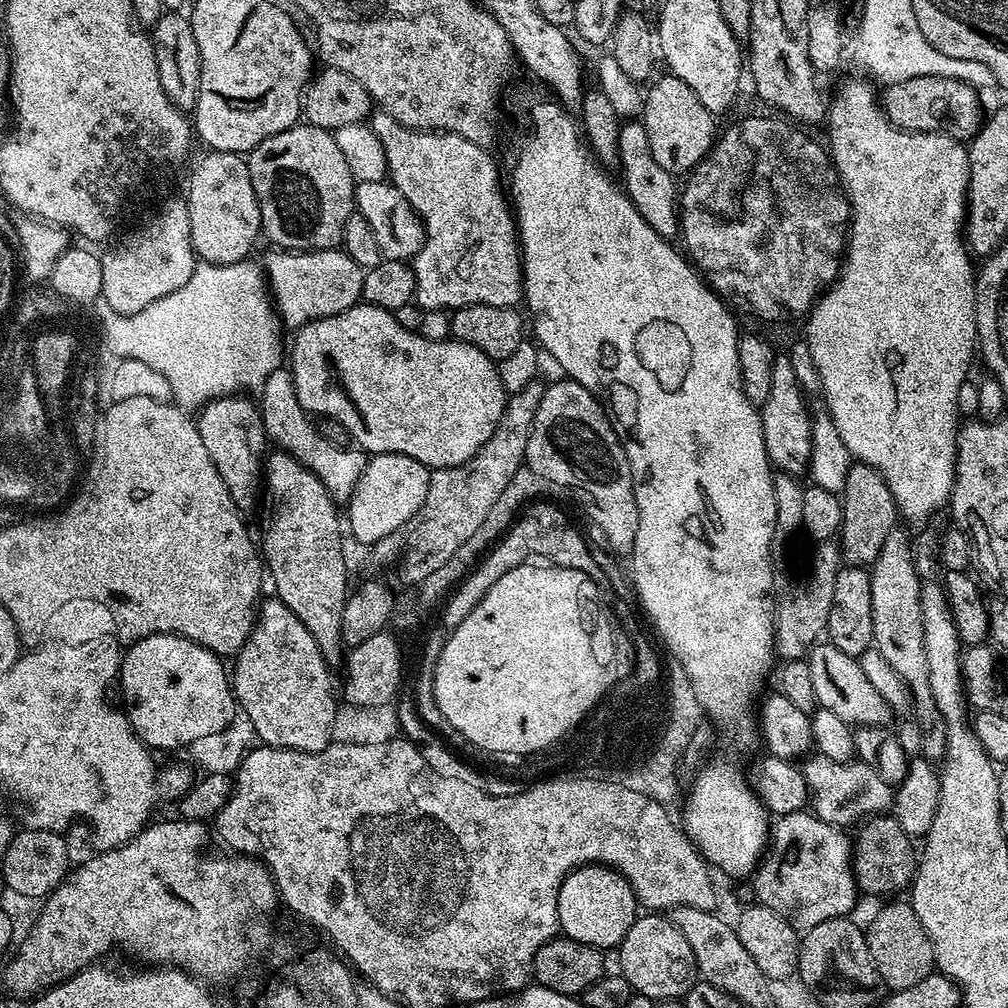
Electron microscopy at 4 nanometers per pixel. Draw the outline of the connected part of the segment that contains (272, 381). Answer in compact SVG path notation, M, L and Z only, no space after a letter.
M281 366L266 378L266 382L258 390L258 407L264 423L264 434L272 440L277 449L288 452L296 460L301 460L311 472L324 483L333 500L347 502L352 497L352 491L358 486L358 478L362 478L362 470L366 470L370 456L363 448L351 446L343 448L332 440L327 440L318 429L312 425L313 417L304 411L298 402L298 394L294 390L291 371Z

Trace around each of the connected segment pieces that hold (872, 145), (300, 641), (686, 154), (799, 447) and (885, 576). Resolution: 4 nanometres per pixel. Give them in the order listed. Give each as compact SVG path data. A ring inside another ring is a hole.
M867 79L864 80L848 80L840 89L831 97L830 103L826 108L826 129L828 128L828 144L826 140L826 148L830 153L830 159L836 166L836 172L840 176L840 183L848 197L850 205L850 231L846 236L846 255L842 261L842 267L839 276L836 277L834 283L817 299L813 304L811 312L806 317L808 323L808 336L806 343L809 348L810 357L816 364L817 378L819 380L819 391L824 391L824 404L827 414L837 427L838 434L841 435L842 442L845 443L846 450L849 451L853 461L865 464L866 466L874 466L874 470L878 470L878 474L882 474L882 478L886 482L886 486L890 486L890 494L892 500L896 503L899 515L904 516L908 520L928 520L940 507L947 505L952 498L952 487L954 486L954 478L956 477L956 438L958 429L961 427L960 420L960 387L964 384L964 379L968 376L968 367L972 364L972 352L977 351L978 341L976 338L976 278L977 273L974 271L973 257L968 251L968 246L964 238L964 226L968 215L968 149L956 137L948 135L947 132L909 132L906 128L895 128L888 121L888 115L885 114L881 101L878 99L878 92L875 87Z
M275 598L267 600L259 605L252 633L234 657L236 669L231 669L230 679L236 703L253 723L256 739L261 745L299 752L320 752L333 743L332 731L338 709L338 701L332 693L332 676L328 673L329 661L324 659L318 642L314 642L314 634L306 630L304 623L282 601Z
M664 74L643 97L642 123L650 138L650 150L654 154L654 162L667 172L687 174L707 156L714 143L712 120L713 113L698 102L698 94L674 75Z
M788 354L777 355L770 370L770 394L758 411L762 422L762 438L766 442L766 454L773 469L781 473L803 477L811 465L812 419L808 404L804 401L805 389L801 387Z
M902 528L892 530L882 546L878 558L870 568L871 616L873 622L873 645L886 662L893 666L897 676L905 683L911 700L911 711L920 720L923 716L938 717L938 706L934 705L930 691L929 667L926 666L924 635L922 634L919 580L912 548Z

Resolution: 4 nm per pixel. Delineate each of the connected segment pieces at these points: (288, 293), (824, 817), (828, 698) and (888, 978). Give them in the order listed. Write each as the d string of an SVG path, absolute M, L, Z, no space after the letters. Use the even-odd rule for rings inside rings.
M339 247L318 250L317 252L272 250L272 253L265 260L262 260L262 267L271 299L274 301L274 307L285 329L295 330L312 320L317 320L323 316L333 316L342 310L352 308L361 303L364 294L362 282L364 281L365 269L360 268L358 262L354 262L354 258L347 256Z
M812 754L803 761L802 771L811 811L822 822L836 828L848 830L851 824L859 825L869 817L887 813L893 807L894 788L882 781L875 770L859 758L834 762L825 756Z
M817 642L812 645L806 659L819 707L831 710L833 714L838 714L838 718L842 718L842 722L853 726L884 726L889 723L888 719L893 719L892 707L886 698L882 698L882 694L878 694L878 690L874 690L874 686L870 686L866 674L862 674L862 666L857 657L843 653L832 643Z
M907 903L892 904L889 908L884 908L872 920L872 925L867 925L866 935L868 938L868 953L878 970L880 980L884 983L885 989L895 990L905 988L906 986L915 986L922 982L922 978L933 975L936 968L936 959L934 958L934 946L922 926L918 922L918 914Z

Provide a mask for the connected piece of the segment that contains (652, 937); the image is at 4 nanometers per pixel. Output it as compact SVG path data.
M637 915L630 930L626 930L626 938L622 938L618 945L619 952L619 975L630 982L633 993L648 996L657 1002L674 1000L683 997L697 983L694 950L690 950L686 938L682 938L682 930L678 930L678 926L674 926L667 915Z

